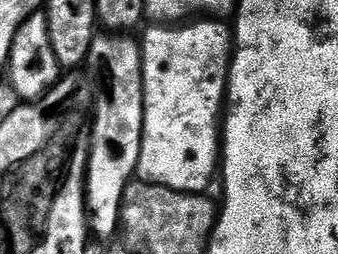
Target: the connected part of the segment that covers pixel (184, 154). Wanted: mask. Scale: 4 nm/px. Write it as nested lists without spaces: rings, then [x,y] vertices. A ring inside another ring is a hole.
[[[201,17],[192,21],[179,23],[177,27],[163,27],[157,23],[155,27],[149,28],[140,38],[141,46],[141,74],[144,79],[144,136],[141,137],[140,159],[137,164],[136,176],[153,184],[161,184],[172,189],[173,192],[206,192],[209,181],[216,176],[219,165],[219,152],[221,142],[221,114],[223,104],[227,95],[229,64],[232,61],[233,40],[230,26],[223,24],[219,19],[211,17]]]

